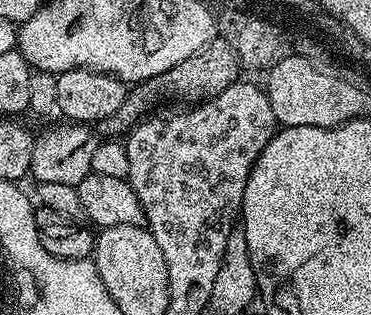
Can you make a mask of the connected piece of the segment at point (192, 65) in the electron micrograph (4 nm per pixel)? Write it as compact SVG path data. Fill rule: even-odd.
M220 39L211 41L205 47L201 47L201 51L189 55L189 59L177 63L177 67L173 67L153 79L136 84L128 92L125 103L121 103L121 107L117 107L117 111L113 111L113 115L109 115L109 119L98 122L98 132L111 139L130 133L140 121L154 110L151 108L162 97L184 97L187 100L184 102L187 103L206 101L207 98L217 96L221 91L225 91L225 87L234 85L236 81L240 80L241 73L239 71L241 72L240 61L230 49L229 43Z

